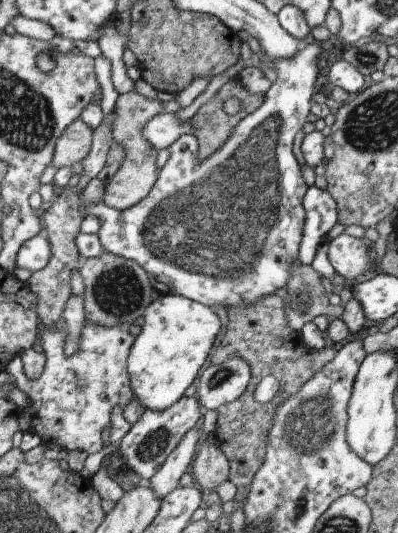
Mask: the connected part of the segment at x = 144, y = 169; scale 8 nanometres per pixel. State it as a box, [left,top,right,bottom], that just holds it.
[103,91,161,210]

